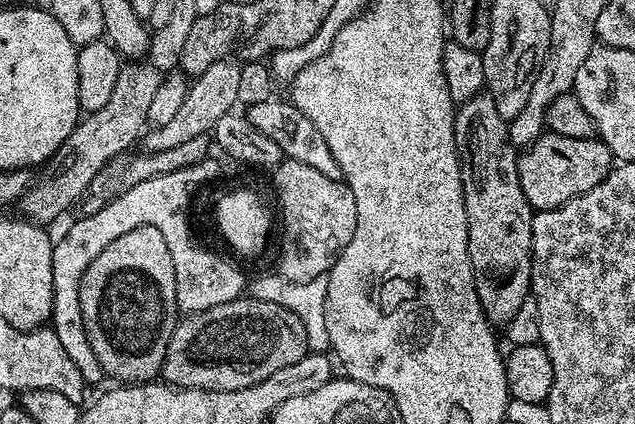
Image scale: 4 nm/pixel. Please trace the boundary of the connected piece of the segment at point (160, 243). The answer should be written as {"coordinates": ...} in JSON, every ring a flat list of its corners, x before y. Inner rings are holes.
{"coordinates":[[154,227,123,233,89,266,85,283,97,290,97,303,82,298,85,328,106,376,122,384,148,383,161,375,173,329,179,322,175,265,163,233]]}

